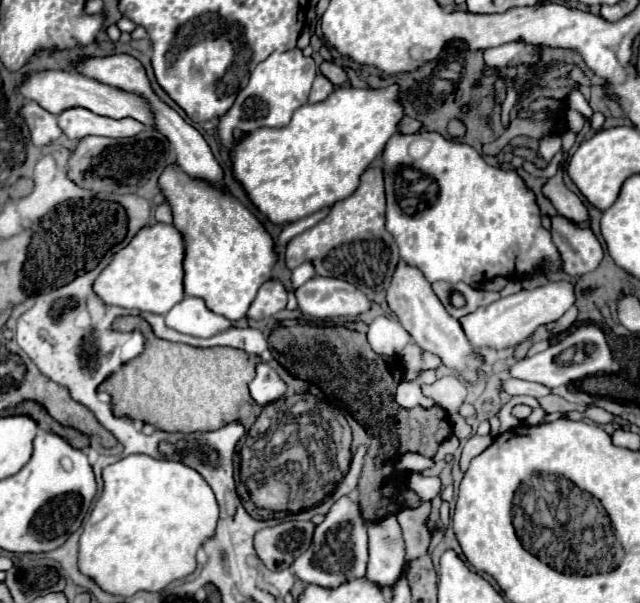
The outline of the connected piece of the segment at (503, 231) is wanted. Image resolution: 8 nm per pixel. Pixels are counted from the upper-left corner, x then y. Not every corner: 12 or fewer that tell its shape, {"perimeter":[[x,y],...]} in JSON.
{"perimeter":[[439,133],[383,151],[429,283],[561,271],[535,193]]}

